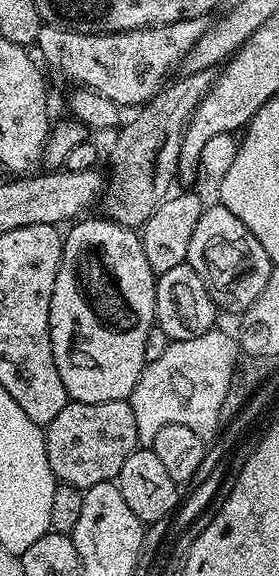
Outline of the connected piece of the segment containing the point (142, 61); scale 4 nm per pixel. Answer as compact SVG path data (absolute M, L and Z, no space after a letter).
M200 16L127 32L75 32L72 28L43 23L36 49L41 63L71 80L71 85L90 88L119 106L141 106L164 87L169 72L185 61L207 27L207 21Z

